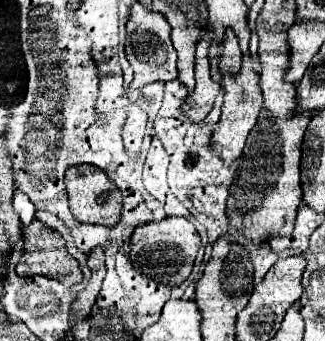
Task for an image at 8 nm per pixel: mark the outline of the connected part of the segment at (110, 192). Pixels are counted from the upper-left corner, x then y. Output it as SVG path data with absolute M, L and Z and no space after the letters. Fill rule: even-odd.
M76 164L66 170L64 176L70 212L78 222L90 222L90 224L106 224L114 226L120 220L120 206L122 206L122 194L118 188L108 180L108 176L92 166L92 164Z

